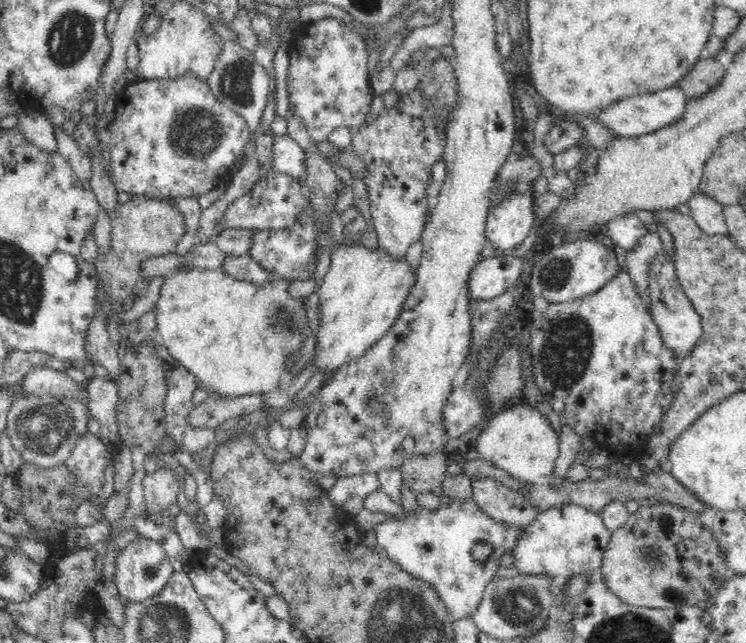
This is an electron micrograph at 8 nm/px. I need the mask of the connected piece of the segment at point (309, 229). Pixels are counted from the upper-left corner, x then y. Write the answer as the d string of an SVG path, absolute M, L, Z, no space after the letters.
M304 192L304 199L306 199L306 206L298 214L296 224L292 224L290 228L252 229L252 246L248 254L254 259L254 262L271 274L273 281L307 281L313 278L317 260L315 254L319 249L317 238L320 233L330 229L330 223L338 215L334 209L335 201L326 218L313 218L309 196L306 192Z

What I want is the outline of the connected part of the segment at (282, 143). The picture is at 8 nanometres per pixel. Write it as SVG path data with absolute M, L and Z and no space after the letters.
M276 135L274 139L272 158L274 168L304 182L306 165L302 147L286 135L282 137Z

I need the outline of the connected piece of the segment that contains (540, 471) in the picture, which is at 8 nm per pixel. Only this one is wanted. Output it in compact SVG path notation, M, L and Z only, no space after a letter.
M512 404L496 413L492 420L479 429L475 450L486 462L506 470L517 481L533 483L553 474L554 462L559 454L559 439L541 412L529 405Z

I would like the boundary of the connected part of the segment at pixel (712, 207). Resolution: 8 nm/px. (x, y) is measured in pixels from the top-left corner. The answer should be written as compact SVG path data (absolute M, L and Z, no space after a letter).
M695 192L694 196L687 202L690 207L692 220L706 233L716 236L716 234L727 234L727 222L724 218L724 205L716 200Z

